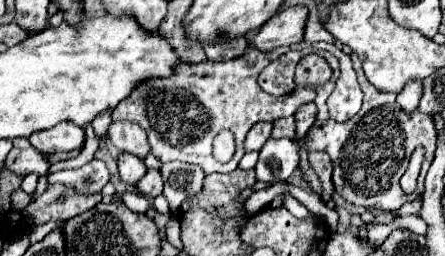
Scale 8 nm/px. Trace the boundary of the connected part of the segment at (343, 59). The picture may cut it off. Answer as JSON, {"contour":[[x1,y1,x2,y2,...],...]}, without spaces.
{"contour":[[317,42,313,44,313,48,329,50,341,62,341,76,335,84,335,92,331,92,331,96,327,98,327,106,329,106,329,116,335,122,345,122,351,116,355,116,357,110,361,110,361,100,363,100,363,92,359,88,357,74,351,66,351,58,345,52,341,52,335,44]]}

